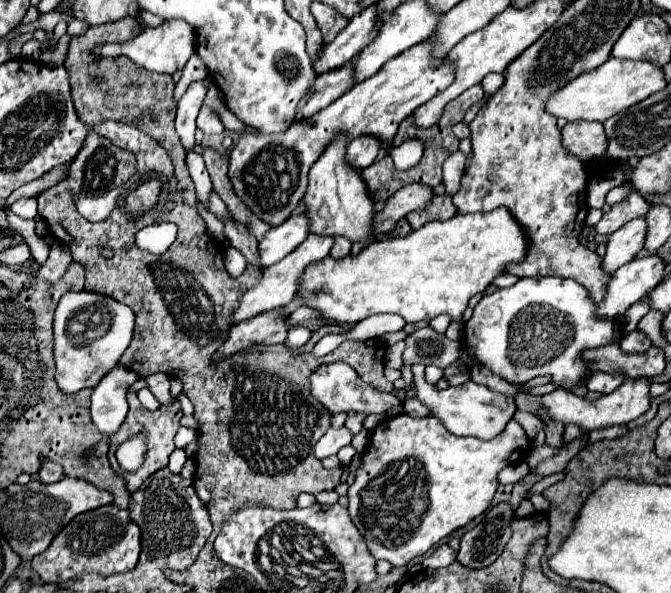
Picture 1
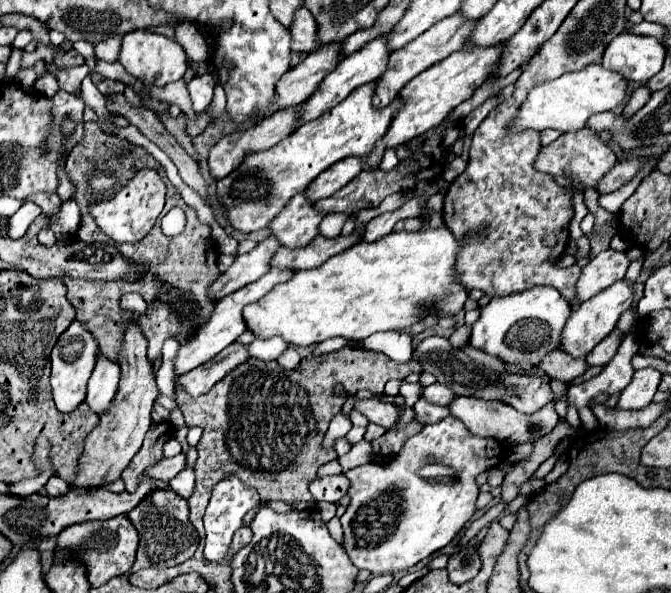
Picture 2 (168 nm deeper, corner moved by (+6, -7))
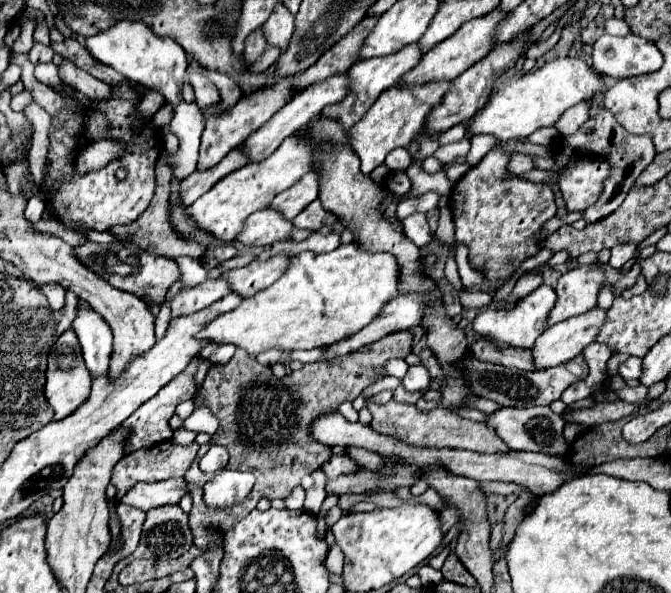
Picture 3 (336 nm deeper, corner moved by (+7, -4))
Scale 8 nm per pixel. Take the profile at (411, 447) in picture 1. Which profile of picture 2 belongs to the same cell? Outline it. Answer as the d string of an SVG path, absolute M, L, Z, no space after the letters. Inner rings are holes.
M447 416L441 422L427 424L423 432L409 438L397 460L389 466L365 464L345 472L351 480L351 504L341 516L341 526L345 532L343 548L351 562L359 570L369 570L373 576L395 574L409 570L423 558L445 548L475 512L475 500L479 496L475 476L497 466L505 454L507 448L497 440L473 436L461 420ZM429 456L435 456L443 466L455 468L459 472L457 482L427 484L419 478L417 470L427 464L425 460Z

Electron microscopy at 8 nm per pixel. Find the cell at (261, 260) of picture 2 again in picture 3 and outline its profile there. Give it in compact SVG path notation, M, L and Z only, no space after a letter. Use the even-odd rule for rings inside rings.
M216 277L216 279L208 279L192 289L180 291L174 299L172 299L172 317L178 315L190 315L196 313L208 305L212 305L214 301L226 297L230 293L230 283L224 277Z

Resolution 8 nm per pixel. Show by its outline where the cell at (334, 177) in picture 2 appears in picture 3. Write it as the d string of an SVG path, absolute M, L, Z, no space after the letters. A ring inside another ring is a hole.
M318 171L306 173L296 185L292 185L292 189L286 189L284 193L280 193L280 197L276 197L276 201L272 201L270 207L280 209L284 217L292 221L304 207L308 207L314 199L318 199L320 177L322 175Z

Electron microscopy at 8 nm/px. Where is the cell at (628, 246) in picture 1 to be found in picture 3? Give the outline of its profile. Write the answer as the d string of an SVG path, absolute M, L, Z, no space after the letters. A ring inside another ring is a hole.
M598 261L590 265L580 265L566 275L562 275L556 283L556 307L552 309L548 323L554 325L568 317L580 315L596 305L598 293L606 283L606 273Z

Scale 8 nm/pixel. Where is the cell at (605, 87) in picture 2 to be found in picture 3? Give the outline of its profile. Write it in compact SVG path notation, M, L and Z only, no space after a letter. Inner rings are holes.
M578 57L554 59L530 75L512 77L500 83L492 93L492 97L488 99L488 103L472 119L470 129L476 135L490 133L500 141L526 139L536 129L552 127L570 107L582 101L592 101L592 97L602 91L602 87L604 87L604 75L588 67L586 61Z

